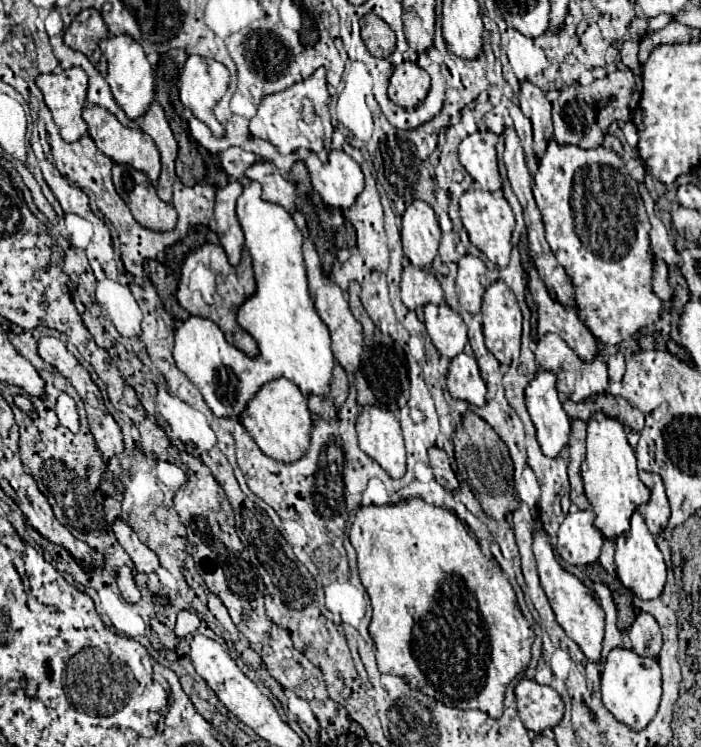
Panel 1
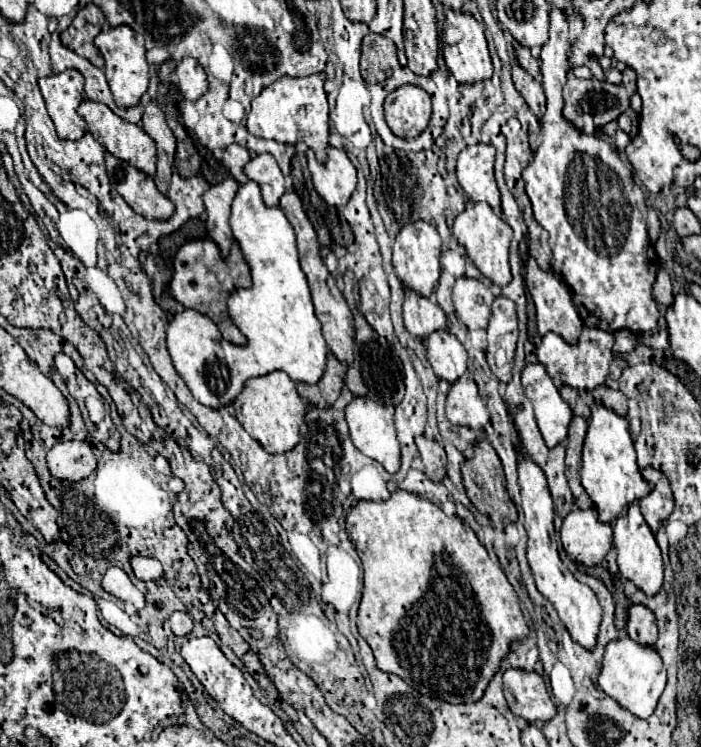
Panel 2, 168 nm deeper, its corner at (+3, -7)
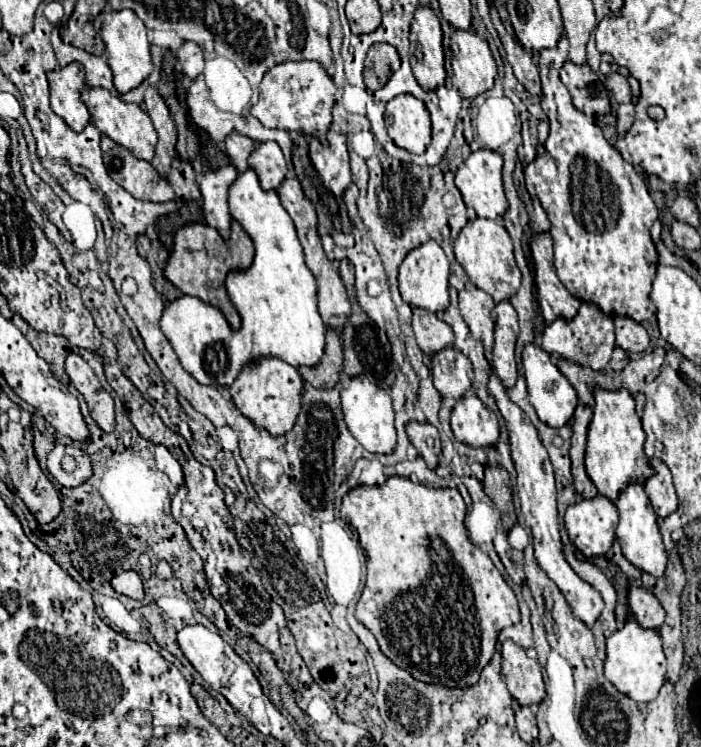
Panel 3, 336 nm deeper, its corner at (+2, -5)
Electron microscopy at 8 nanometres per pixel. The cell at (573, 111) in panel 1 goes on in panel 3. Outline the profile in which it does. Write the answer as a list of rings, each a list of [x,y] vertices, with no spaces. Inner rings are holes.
[[[566,61],[560,71],[560,79],[568,87],[572,103],[578,111],[588,117],[610,113],[608,91],[588,65],[574,65],[572,61]]]

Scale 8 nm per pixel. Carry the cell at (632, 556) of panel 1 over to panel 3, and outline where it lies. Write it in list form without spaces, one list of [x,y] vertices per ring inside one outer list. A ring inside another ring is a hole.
[[[638,483],[628,485],[618,495],[618,499],[614,503],[616,503],[618,515],[620,515],[620,521],[618,521],[618,527],[616,527],[616,539],[618,539],[618,543],[622,547],[624,557],[634,567],[638,567],[640,571],[650,573],[652,577],[662,577],[664,575],[664,569],[666,569],[666,551],[664,551],[662,535],[658,531],[654,509],[652,509],[646,493],[644,493],[644,487],[638,485]]]

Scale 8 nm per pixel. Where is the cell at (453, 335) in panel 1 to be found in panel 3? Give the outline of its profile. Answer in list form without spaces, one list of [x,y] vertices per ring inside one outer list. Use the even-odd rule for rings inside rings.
[[[446,347],[432,357],[434,387],[442,397],[460,399],[472,387],[470,359],[456,347]]]

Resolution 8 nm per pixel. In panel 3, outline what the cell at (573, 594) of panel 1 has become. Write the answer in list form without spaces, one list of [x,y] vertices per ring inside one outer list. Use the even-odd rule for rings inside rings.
[[[492,373],[490,375],[490,383],[488,383],[490,393],[496,399],[496,405],[506,421],[508,433],[510,433],[510,449],[512,449],[512,459],[516,465],[516,473],[518,473],[518,497],[522,501],[522,513],[526,517],[526,525],[532,531],[534,537],[534,559],[536,563],[542,567],[542,571],[548,575],[548,579],[562,591],[562,595],[566,597],[572,613],[576,619],[584,621],[588,627],[592,627],[596,623],[596,619],[600,617],[602,609],[604,609],[604,601],[600,597],[600,593],[586,583],[584,579],[580,579],[572,567],[568,565],[568,561],[564,559],[562,553],[562,541],[560,541],[560,533],[558,533],[558,511],[556,511],[556,487],[554,487],[554,471],[548,459],[548,453],[544,449],[544,445],[540,443],[540,437],[536,433],[536,427],[532,425],[532,421],[528,419],[528,415],[516,407],[508,395],[504,385],[500,383],[500,379]]]

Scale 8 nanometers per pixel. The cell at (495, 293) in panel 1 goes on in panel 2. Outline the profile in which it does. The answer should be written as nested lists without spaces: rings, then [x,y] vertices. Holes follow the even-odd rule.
[[[499,295],[493,301],[493,311],[487,327],[487,361],[495,377],[503,383],[511,381],[511,367],[517,343],[517,315],[515,303]]]

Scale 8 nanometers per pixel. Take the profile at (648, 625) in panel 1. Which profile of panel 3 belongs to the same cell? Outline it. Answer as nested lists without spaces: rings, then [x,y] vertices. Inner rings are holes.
[[[630,587],[628,605],[632,609],[632,617],[638,621],[642,629],[658,631],[664,623],[664,609],[658,599],[642,587]]]

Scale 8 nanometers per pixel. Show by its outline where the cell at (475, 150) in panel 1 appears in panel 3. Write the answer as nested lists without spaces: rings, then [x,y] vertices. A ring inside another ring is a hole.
[[[478,149],[470,153],[470,157],[464,161],[464,165],[456,173],[456,187],[460,189],[466,207],[474,209],[478,217],[496,219],[504,215],[504,211],[508,209],[508,201],[502,189],[502,155],[492,149]]]

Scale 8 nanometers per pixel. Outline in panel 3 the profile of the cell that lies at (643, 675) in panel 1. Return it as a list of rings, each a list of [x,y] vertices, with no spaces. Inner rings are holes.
[[[630,619],[620,631],[608,637],[606,641],[606,661],[604,677],[624,695],[638,703],[648,703],[658,697],[660,687],[664,685],[666,675],[666,657],[662,653],[662,639],[658,631],[642,629],[634,619]]]

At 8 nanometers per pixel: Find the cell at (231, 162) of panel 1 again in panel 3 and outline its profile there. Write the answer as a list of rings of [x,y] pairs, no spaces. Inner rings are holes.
[[[232,133],[232,135],[226,137],[224,147],[226,147],[226,153],[228,153],[232,165],[238,169],[238,173],[244,173],[248,169],[248,157],[256,149],[254,141],[248,139],[248,137],[244,137],[244,135]]]

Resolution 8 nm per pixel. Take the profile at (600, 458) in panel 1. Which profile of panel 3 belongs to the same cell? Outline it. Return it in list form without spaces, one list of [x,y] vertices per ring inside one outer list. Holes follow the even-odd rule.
[[[594,391],[594,417],[588,427],[588,445],[586,445],[586,473],[590,481],[596,485],[598,493],[614,501],[620,491],[624,491],[630,483],[644,483],[652,475],[652,467],[648,467],[648,457],[644,455],[644,431],[640,417],[634,411],[634,399],[628,391]]]

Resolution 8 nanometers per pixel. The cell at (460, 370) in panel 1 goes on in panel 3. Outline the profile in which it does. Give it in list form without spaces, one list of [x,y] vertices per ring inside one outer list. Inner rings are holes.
[[[466,393],[456,401],[450,423],[456,439],[466,445],[490,447],[498,439],[496,415],[474,393]]]

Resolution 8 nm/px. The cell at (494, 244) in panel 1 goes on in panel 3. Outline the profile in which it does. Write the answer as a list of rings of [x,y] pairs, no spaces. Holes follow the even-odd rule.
[[[476,217],[474,221],[468,221],[454,241],[454,251],[456,251],[458,263],[464,267],[470,281],[476,287],[480,287],[482,291],[490,293],[496,303],[510,299],[518,291],[520,271],[514,261],[512,239],[510,239],[506,227],[502,225],[502,221],[480,219],[480,217]]]

